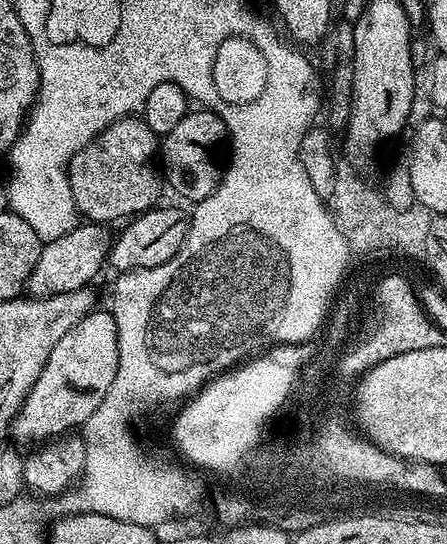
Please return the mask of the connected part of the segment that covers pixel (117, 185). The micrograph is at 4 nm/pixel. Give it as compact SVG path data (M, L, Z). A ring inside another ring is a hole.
M125 116L114 121L68 163L68 181L77 213L88 222L123 221L157 207L162 180L157 165L152 165L155 156L157 159L158 137L143 118Z

